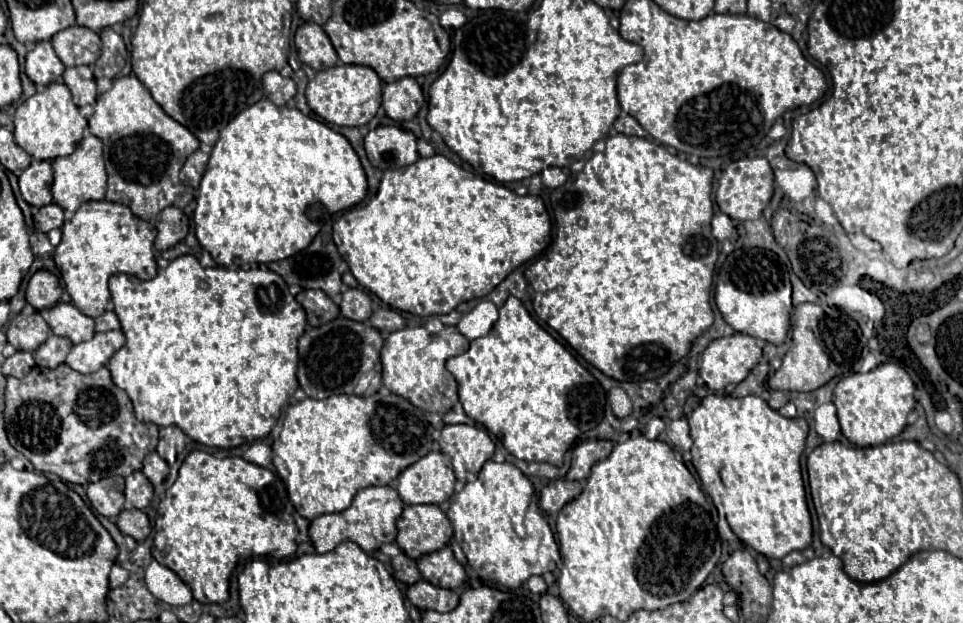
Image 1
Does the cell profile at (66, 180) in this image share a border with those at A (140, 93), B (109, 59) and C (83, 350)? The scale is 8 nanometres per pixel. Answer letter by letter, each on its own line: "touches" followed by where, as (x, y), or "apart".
A: touches (103, 159)
B: apart
C: apart

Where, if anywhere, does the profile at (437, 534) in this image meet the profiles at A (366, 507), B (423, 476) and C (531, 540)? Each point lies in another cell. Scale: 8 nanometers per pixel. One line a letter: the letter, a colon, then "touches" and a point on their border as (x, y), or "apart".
A: touches (396, 523)
B: touches (421, 504)
C: touches (450, 524)

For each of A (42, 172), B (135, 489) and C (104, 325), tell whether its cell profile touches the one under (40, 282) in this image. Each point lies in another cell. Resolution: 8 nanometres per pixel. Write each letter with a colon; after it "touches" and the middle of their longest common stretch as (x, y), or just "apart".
A: apart
B: apart
C: apart

